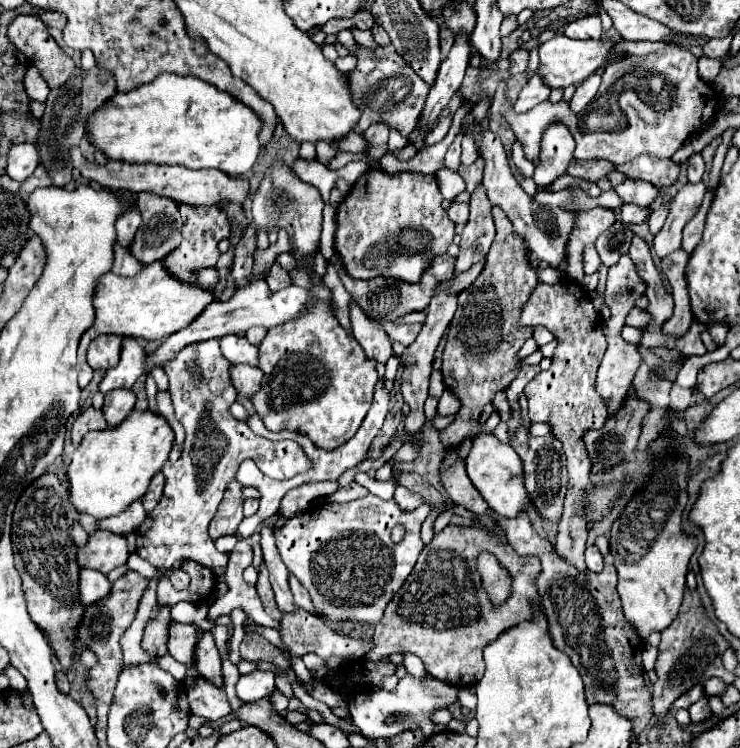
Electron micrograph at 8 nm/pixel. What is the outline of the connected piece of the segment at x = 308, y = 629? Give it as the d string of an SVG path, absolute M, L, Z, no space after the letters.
M296 607L294 613L286 615L282 613L280 619L280 637L284 647L294 655L294 657L304 657L306 653L314 651L318 657L328 659L330 655L338 655L342 659L360 659L366 655L366 651L372 647L370 641L362 641L362 639L352 639L352 637L344 637L338 631L332 631L324 619L318 619L316 615L312 615L310 611L302 611L300 607Z

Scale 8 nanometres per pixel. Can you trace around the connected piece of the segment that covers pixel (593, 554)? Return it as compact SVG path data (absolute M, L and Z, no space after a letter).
M596 545L586 547L586 565L594 573L600 573L604 569L604 559L602 559L602 553L598 551Z

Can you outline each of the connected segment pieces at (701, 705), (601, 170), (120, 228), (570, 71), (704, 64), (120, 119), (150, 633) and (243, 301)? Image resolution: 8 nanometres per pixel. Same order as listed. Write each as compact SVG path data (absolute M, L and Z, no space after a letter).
M704 697L704 699L696 701L696 703L692 703L692 705L688 707L688 713L690 713L690 719L692 719L692 721L702 721L702 719L706 719L708 713L710 713L708 699Z
M572 159L570 167L566 169L566 175L572 175L576 179L584 179L584 181L592 181L596 183L598 179L606 177L610 171L614 171L616 167L610 161L604 159L594 159L594 161L580 161L580 159Z
M132 209L128 213L124 213L118 221L116 221L116 233L118 233L118 243L120 247L124 247L126 251L130 249L130 243L134 241L134 235L138 231L140 225L140 211Z
M556 35L550 41L540 45L540 67L538 75L544 77L544 81L556 89L556 87L568 87L568 85L578 85L590 75L598 73L604 69L604 65L618 63L618 59L624 59L626 55L614 51L614 39L588 39L588 41L578 41L570 39L564 35Z
M700 57L700 61L698 61L700 77L702 77L706 83L712 83L712 81L714 81L714 77L718 75L718 71L720 71L720 65L722 65L722 61L720 61L720 59Z
M162 73L154 81L132 89L130 93L116 93L88 117L84 127L90 141L110 159L122 159L128 163L184 165L188 169L218 169L230 177L250 171L260 153L258 133L262 129L258 115L230 93L218 91L218 87L204 83L198 77L178 77L172 73Z
M160 605L156 621L150 621L146 625L142 647L152 657L160 657L160 655L164 655L168 651L168 647L166 647L166 627L170 627L170 621L172 621L170 619L170 607L168 605Z
M258 279L256 283L252 283L246 289L240 289L234 293L234 297L230 301L214 301L210 303L210 307L206 307L206 311L202 315L198 315L198 319L194 319L194 323L190 323L186 329L170 335L156 351L154 355L148 357L148 367L150 365L164 365L166 361L172 359L174 353L178 353L182 347L190 345L190 343L198 343L198 341L206 341L206 339L214 339L214 337L222 337L228 333L244 333L250 327L262 325L266 329L274 327L274 325L282 325L284 321L296 319L304 309L306 303L310 303L310 295L306 293L306 289L302 287L286 287L278 293L272 293L268 289L268 283L264 279Z

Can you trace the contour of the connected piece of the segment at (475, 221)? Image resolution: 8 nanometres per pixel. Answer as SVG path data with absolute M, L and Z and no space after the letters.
M478 187L470 199L470 219L462 233L454 273L460 273L486 257L494 239L494 221L490 209L492 205L484 193L484 187Z

